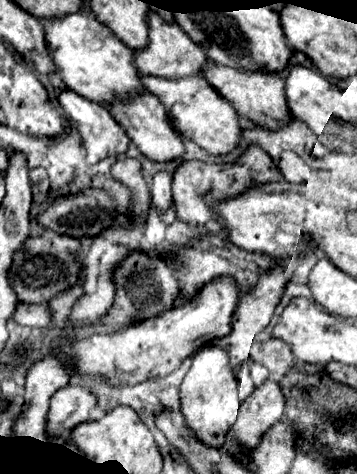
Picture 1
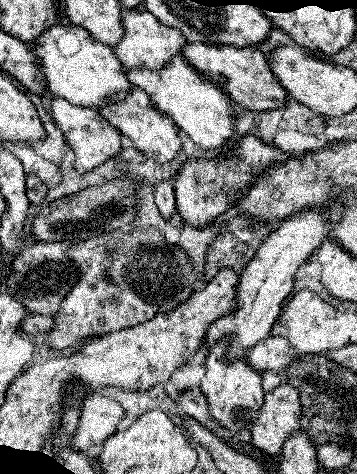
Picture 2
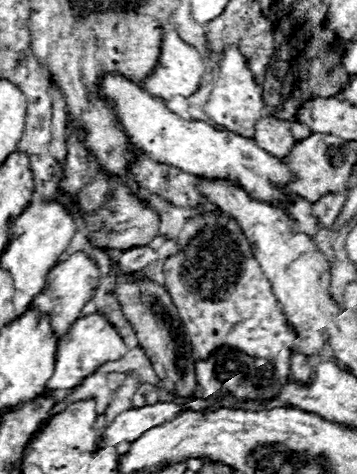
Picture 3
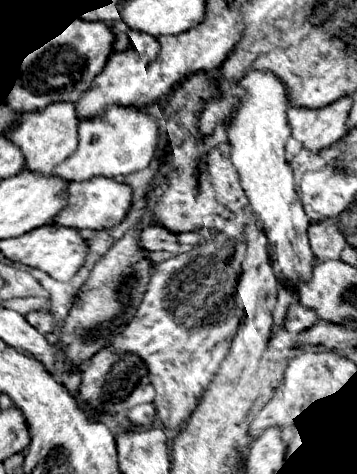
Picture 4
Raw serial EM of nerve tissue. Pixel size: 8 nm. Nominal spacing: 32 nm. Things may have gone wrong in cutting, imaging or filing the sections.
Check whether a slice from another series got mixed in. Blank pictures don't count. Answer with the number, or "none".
none

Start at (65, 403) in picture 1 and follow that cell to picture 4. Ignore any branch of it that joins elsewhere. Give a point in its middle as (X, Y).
(265, 458)

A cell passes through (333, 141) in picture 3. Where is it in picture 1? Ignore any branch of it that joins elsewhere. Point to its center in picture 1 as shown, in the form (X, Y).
(208, 395)

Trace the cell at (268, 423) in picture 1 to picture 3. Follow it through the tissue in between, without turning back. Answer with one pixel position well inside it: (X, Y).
(331, 116)

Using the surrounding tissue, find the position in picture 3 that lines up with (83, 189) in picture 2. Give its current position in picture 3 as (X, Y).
(142, 344)

